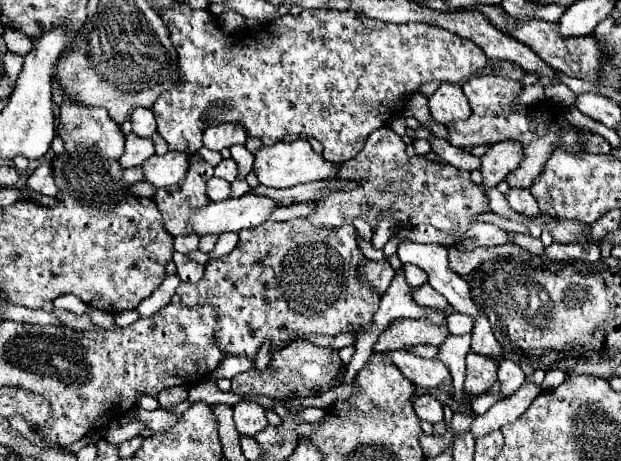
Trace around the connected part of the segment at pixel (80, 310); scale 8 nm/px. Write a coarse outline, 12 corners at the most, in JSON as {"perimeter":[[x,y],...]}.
{"perimeter":[[75,295],[57,297],[55,311],[71,311],[75,315],[87,315],[89,305]]}

